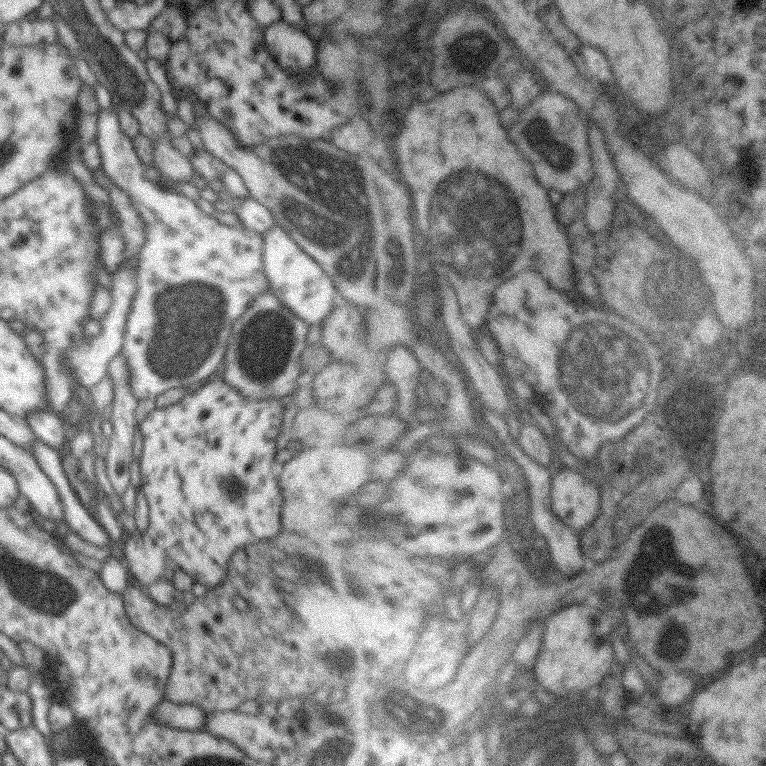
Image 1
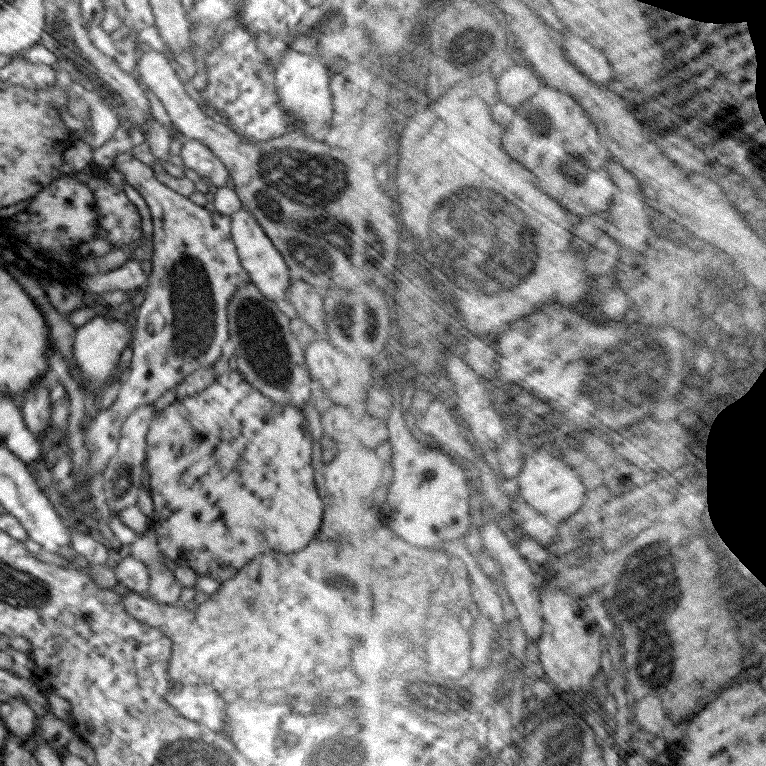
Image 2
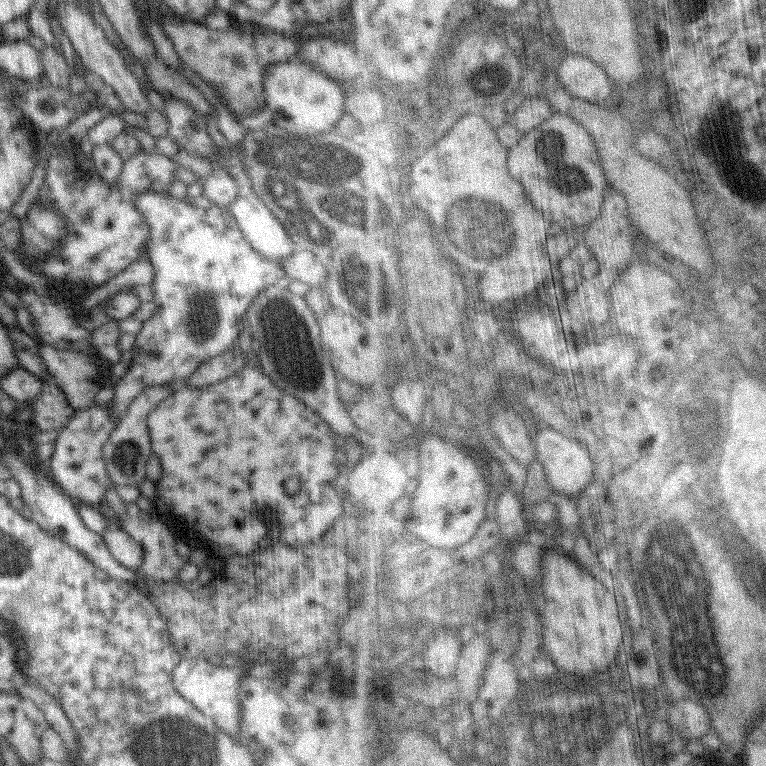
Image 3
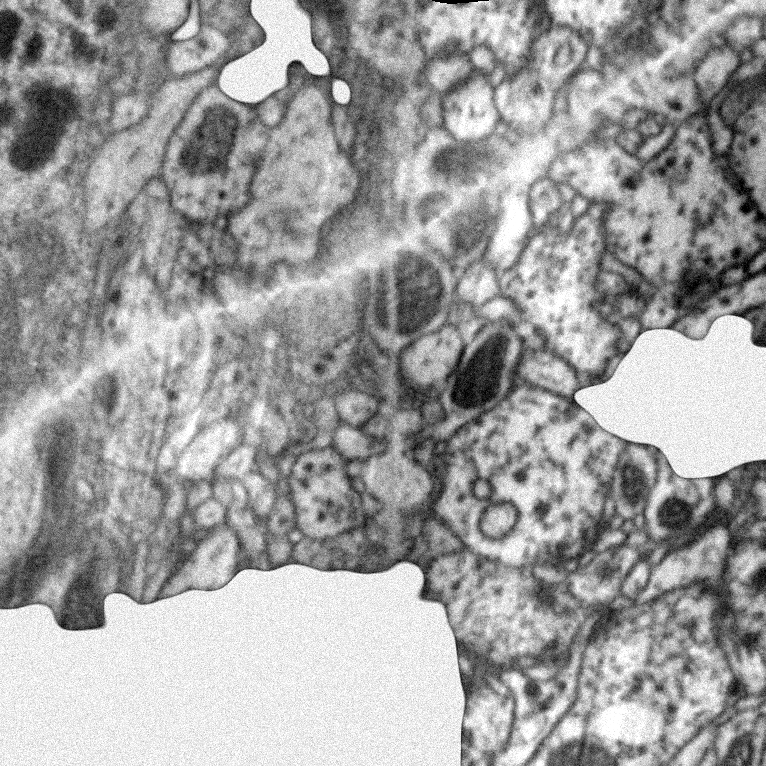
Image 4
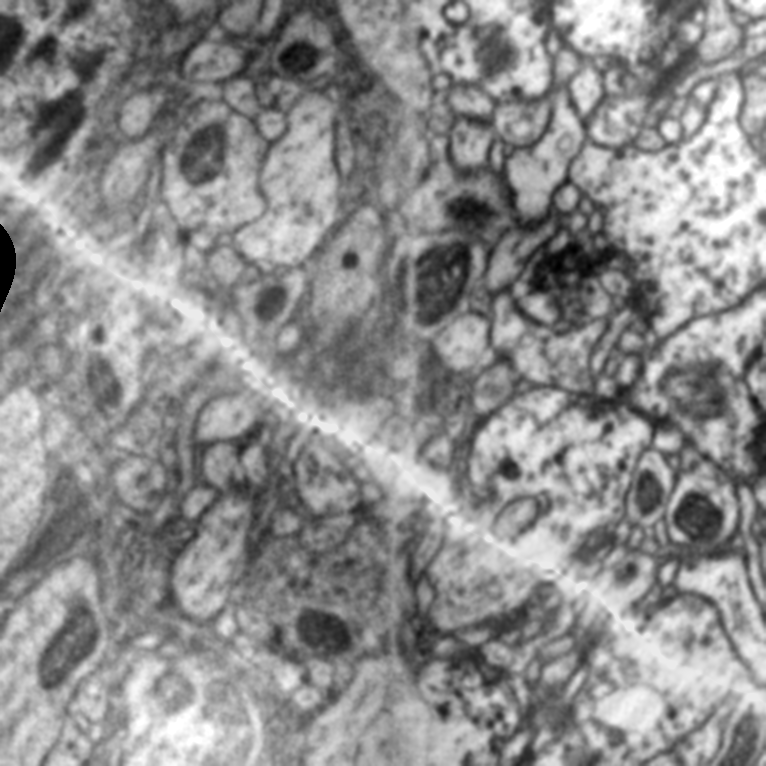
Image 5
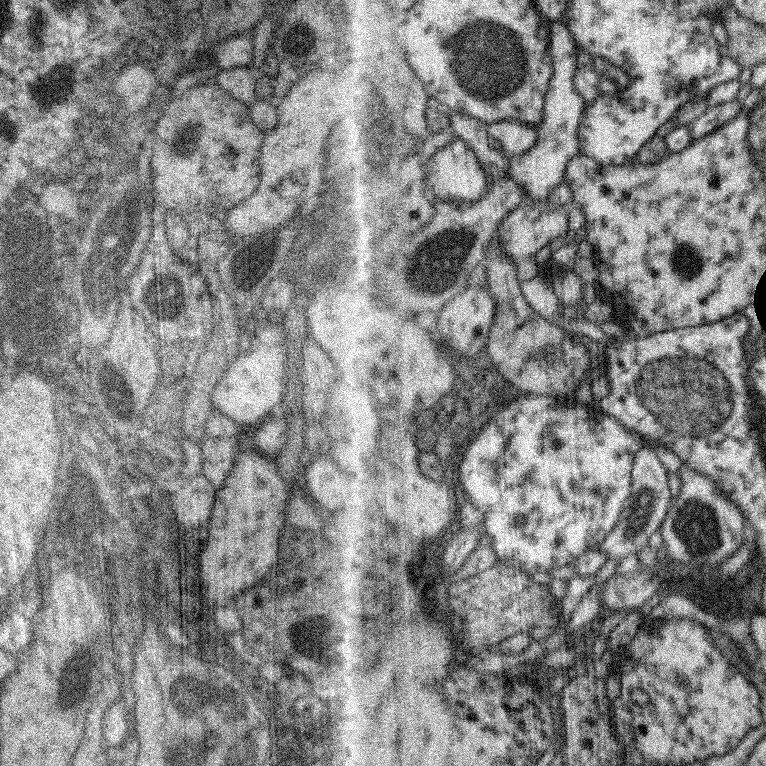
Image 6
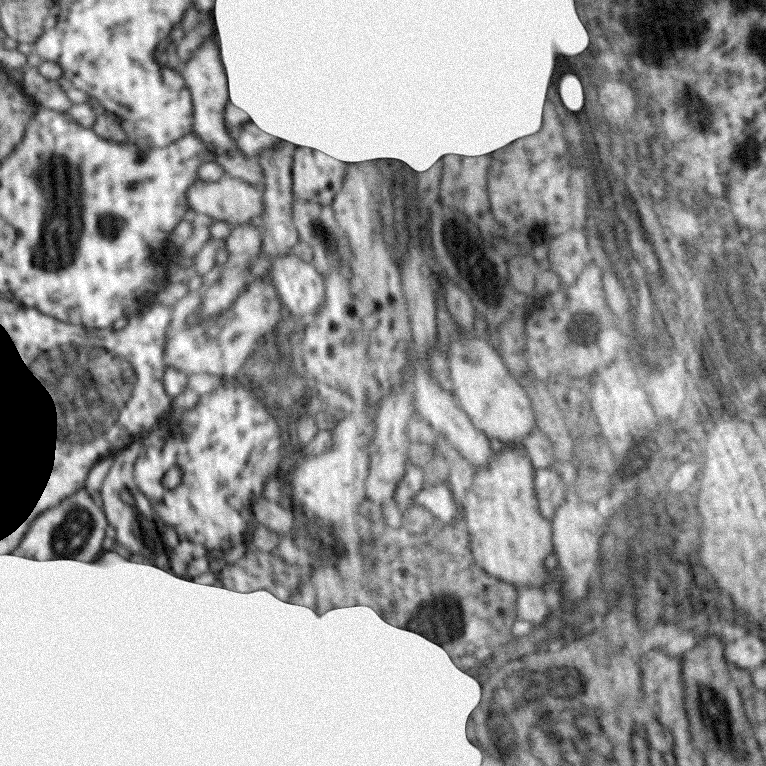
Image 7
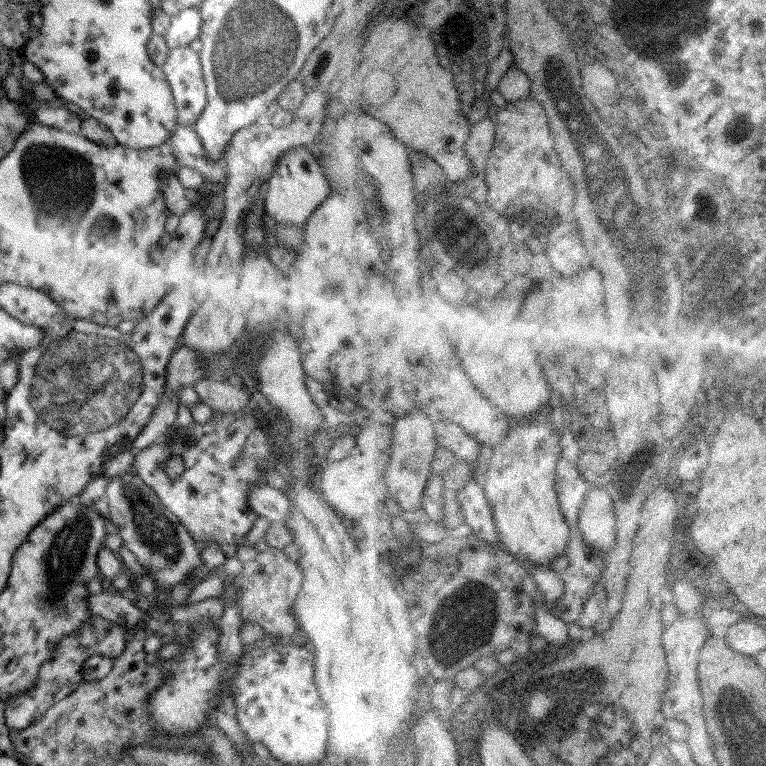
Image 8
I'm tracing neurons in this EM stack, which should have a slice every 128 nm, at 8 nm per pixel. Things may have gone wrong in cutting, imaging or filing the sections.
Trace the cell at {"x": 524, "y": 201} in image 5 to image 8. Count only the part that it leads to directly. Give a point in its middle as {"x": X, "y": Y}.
{"x": 184, "y": 71}

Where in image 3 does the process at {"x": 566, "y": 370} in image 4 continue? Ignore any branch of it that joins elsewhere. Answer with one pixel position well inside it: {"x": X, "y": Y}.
{"x": 221, "y": 368}

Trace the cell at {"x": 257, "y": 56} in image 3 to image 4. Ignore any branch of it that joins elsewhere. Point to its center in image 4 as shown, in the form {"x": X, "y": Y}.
{"x": 525, "y": 101}

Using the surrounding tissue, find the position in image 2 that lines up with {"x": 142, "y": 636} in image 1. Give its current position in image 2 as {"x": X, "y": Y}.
{"x": 137, "y": 627}

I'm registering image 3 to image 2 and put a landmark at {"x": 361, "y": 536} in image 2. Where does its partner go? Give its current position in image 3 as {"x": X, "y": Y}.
{"x": 379, "y": 538}

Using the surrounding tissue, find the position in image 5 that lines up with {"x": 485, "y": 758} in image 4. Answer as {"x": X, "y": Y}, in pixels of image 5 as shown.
{"x": 485, "y": 746}

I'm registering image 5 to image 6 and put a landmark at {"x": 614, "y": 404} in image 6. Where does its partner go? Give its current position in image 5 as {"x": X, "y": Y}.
{"x": 624, "y": 399}

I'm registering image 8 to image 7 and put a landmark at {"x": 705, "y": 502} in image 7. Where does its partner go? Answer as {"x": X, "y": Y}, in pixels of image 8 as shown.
{"x": 712, "y": 491}

